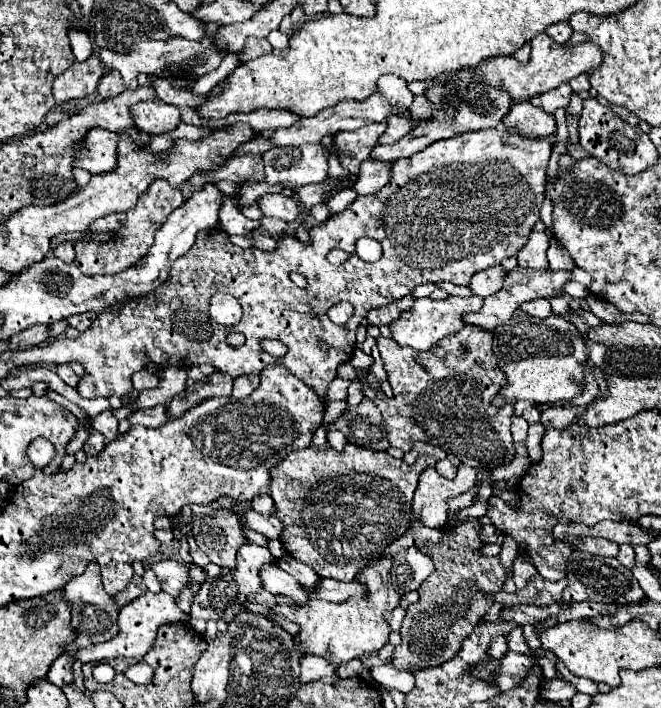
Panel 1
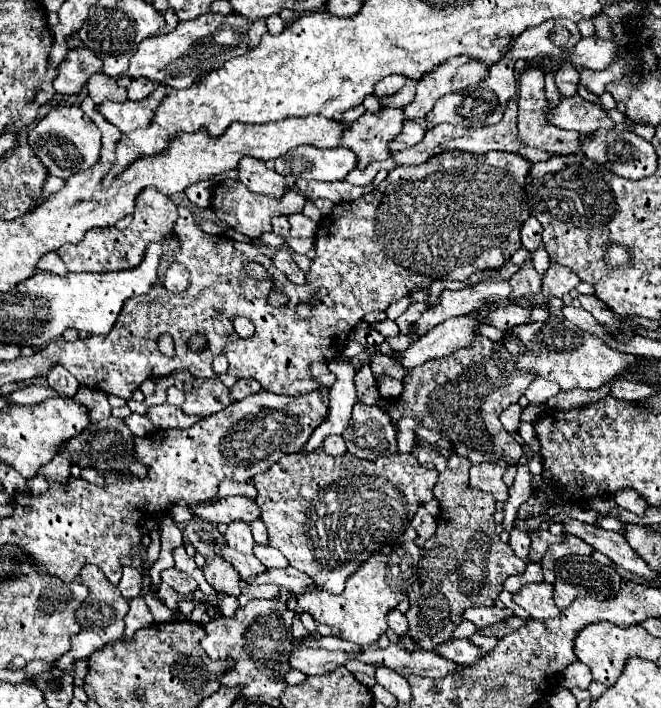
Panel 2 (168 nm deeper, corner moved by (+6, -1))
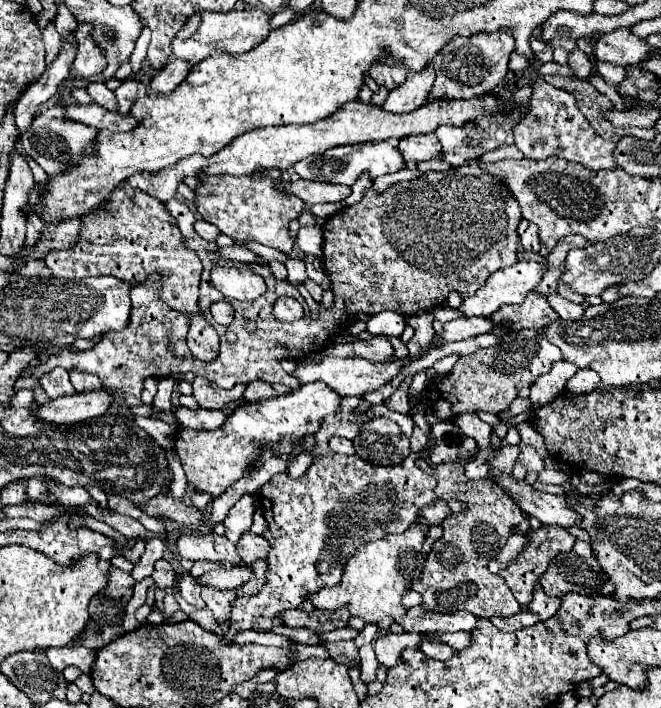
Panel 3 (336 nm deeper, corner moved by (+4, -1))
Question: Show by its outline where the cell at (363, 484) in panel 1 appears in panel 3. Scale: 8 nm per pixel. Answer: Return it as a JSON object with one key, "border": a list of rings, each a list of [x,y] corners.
{"border":[[[326,454],[312,462],[312,466],[300,478],[292,478],[288,472],[276,474],[268,484],[260,490],[260,508],[264,518],[268,520],[268,530],[262,534],[268,542],[272,542],[272,556],[268,562],[268,584],[260,590],[258,596],[252,598],[236,598],[232,608],[244,608],[244,620],[232,622],[230,630],[222,636],[222,642],[232,644],[234,636],[242,630],[258,630],[272,632],[276,626],[284,626],[282,612],[288,608],[300,608],[304,596],[322,588],[338,586],[344,574],[344,566],[348,558],[358,550],[358,546],[366,542],[376,542],[386,534],[398,534],[408,530],[420,516],[422,508],[436,500],[434,488],[436,478],[422,472],[416,466],[420,454],[408,454],[402,464],[396,466],[376,466],[364,462],[358,456],[342,456],[342,454]]]}

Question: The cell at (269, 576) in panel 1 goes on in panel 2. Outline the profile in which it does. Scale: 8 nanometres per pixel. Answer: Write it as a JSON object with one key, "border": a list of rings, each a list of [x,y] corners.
{"border":[[[224,548],[224,550],[222,550],[222,558],[224,558],[230,566],[234,566],[242,578],[252,578],[252,576],[262,574],[262,572],[266,570],[252,554],[242,554],[242,552],[238,552],[238,550]]]}

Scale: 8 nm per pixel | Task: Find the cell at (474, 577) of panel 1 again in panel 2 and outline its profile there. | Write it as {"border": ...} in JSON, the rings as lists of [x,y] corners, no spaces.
{"border":[[[452,454],[450,458],[448,458],[448,466],[446,466],[446,470],[438,476],[438,482],[436,482],[436,486],[434,486],[434,496],[436,496],[436,500],[440,502],[440,514],[436,516],[436,522],[438,522],[438,530],[436,530],[436,534],[426,542],[426,546],[422,548],[422,552],[420,552],[420,562],[418,562],[418,582],[412,586],[412,590],[410,590],[410,594],[408,594],[408,600],[410,600],[410,610],[406,612],[406,618],[408,618],[408,634],[412,636],[412,638],[416,638],[418,640],[418,644],[422,644],[422,638],[428,638],[430,642],[430,646],[424,646],[422,644],[422,648],[430,648],[430,650],[436,650],[440,644],[444,644],[444,642],[448,642],[450,638],[452,638],[452,632],[456,630],[456,626],[462,622],[462,614],[464,614],[464,610],[473,606],[494,606],[494,602],[496,602],[496,598],[498,598],[498,594],[502,592],[502,584],[504,584],[504,580],[508,578],[508,576],[512,576],[512,574],[524,574],[524,570],[526,570],[526,562],[522,562],[516,554],[514,554],[514,550],[510,548],[510,544],[508,542],[502,542],[500,540],[500,536],[496,534],[496,522],[494,522],[494,512],[496,512],[496,500],[494,500],[494,496],[492,494],[488,494],[488,492],[482,492],[482,490],[474,490],[474,488],[470,488],[470,484],[468,484],[468,470],[470,470],[470,466],[472,466],[472,462],[468,460],[468,458],[460,458],[458,454]]]}

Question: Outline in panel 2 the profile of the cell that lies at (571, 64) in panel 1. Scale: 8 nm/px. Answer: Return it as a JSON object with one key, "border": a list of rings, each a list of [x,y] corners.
{"border":[[[596,36],[592,38],[582,38],[570,54],[564,56],[564,62],[574,64],[574,66],[586,66],[590,70],[604,70],[608,68],[618,52],[618,44],[612,40],[600,40]]]}

